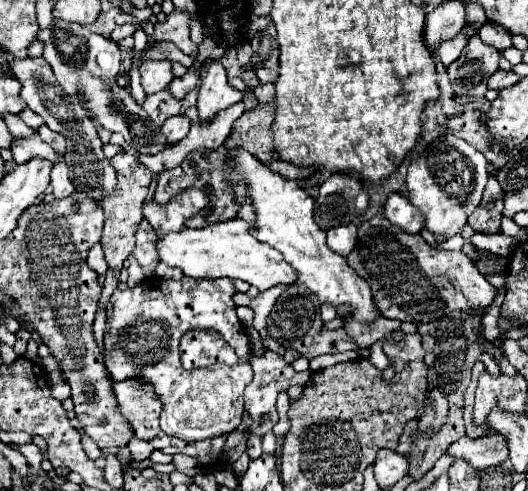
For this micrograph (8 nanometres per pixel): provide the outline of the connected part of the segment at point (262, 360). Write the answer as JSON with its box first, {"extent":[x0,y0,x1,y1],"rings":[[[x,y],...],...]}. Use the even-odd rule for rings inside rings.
{"extent":[244,350,312,436],"rings":[[[266,350],[262,356],[250,356],[250,366],[254,370],[254,380],[246,386],[246,392],[244,392],[244,410],[250,414],[252,418],[252,426],[249,428],[250,434],[257,434],[260,436],[265,435],[271,431],[274,425],[278,422],[278,412],[276,412],[276,398],[280,392],[286,392],[290,386],[298,384],[298,386],[306,386],[308,384],[308,378],[312,376],[312,370],[304,370],[304,372],[296,372],[290,364],[284,362],[284,358],[276,352],[270,352]],[[268,412],[270,414],[270,420],[264,422],[262,426],[258,424],[258,418]]]}

